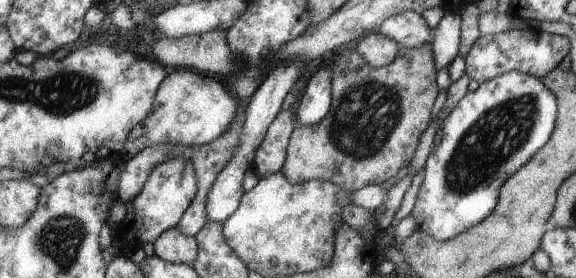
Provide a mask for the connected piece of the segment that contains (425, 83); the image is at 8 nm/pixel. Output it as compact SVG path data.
M431 44L413 49L401 47L397 59L380 68L367 62L357 49L341 51L333 63L335 105L317 126L296 124L283 175L295 184L326 179L350 192L392 182L399 169L410 165L417 137L433 119L431 109L440 91L435 83L437 70Z

